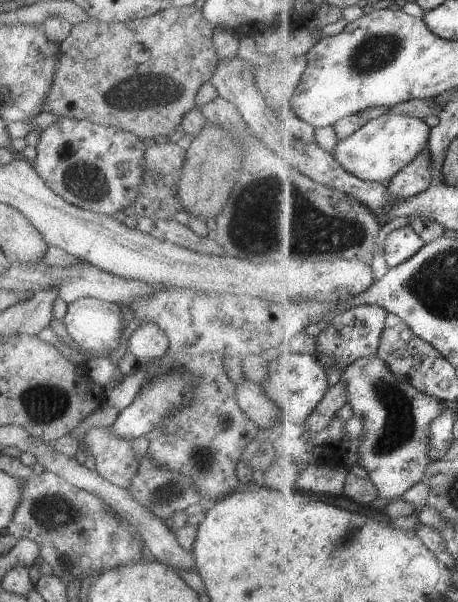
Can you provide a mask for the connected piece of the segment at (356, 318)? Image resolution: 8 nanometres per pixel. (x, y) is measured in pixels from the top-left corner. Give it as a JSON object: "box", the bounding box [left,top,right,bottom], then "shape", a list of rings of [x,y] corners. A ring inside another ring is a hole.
{"box":[317,304,390,368],"shape":[[[361,304],[331,318],[317,328],[319,336],[318,356],[325,368],[344,368],[351,366],[360,358],[379,355],[384,330],[390,312],[378,304]]]}

